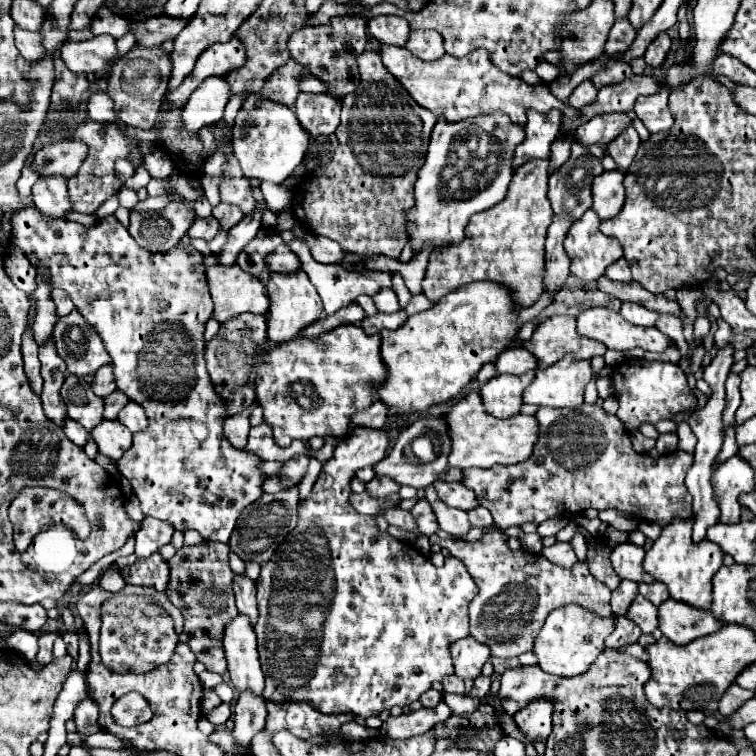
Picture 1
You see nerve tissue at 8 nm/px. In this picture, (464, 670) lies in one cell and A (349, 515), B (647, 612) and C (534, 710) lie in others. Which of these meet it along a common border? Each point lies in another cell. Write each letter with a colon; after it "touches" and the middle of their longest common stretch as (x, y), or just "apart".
A: touches (450, 652)
B: apart
C: apart

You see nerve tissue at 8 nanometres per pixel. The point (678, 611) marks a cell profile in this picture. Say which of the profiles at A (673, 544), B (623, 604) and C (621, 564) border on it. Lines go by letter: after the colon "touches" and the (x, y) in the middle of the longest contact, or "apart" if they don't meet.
A: touches (689, 606)
B: apart
C: apart

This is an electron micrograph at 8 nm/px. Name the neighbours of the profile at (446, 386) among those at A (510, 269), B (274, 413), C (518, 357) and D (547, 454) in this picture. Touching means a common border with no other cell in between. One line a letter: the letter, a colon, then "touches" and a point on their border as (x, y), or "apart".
A: touches (489, 282)
B: touches (382, 363)
C: touches (500, 353)
D: apart

